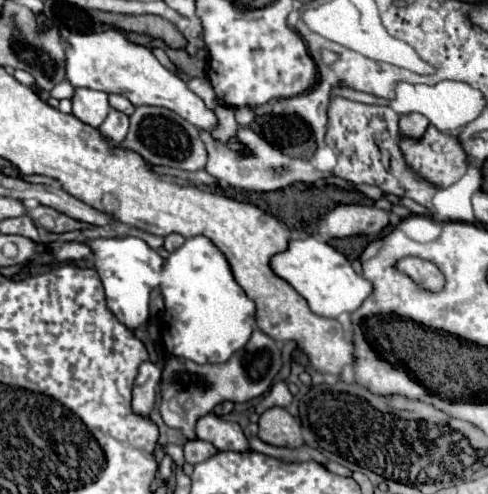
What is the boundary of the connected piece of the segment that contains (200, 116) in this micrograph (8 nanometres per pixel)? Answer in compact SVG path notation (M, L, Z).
M118 29L98 33L66 33L66 77L74 87L88 87L106 93L118 93L126 97L134 107L154 105L166 107L186 121L194 123L200 131L212 133L218 127L218 117L208 109L198 95L194 95L186 83L168 71L148 47L130 43Z

